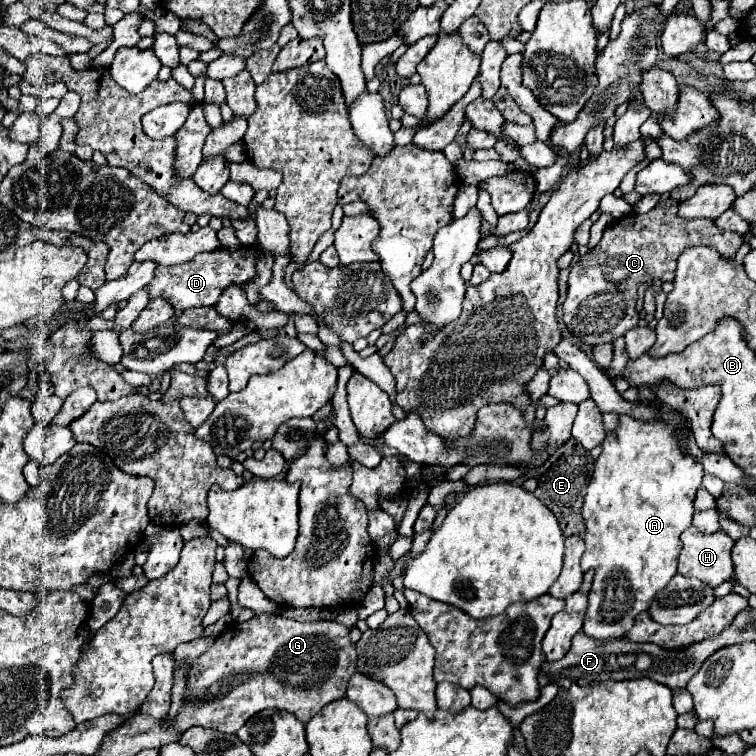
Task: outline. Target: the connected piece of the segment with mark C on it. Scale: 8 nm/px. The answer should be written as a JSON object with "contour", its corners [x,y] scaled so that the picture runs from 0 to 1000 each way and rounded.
{"contour":[[[884,265],[854,283],[831,283],[831,288],[820,288],[799,304],[799,312],[788,328],[754,352],[743,423],[754,442],[759,442],[770,455],[794,458],[812,452],[836,437],[844,429],[844,381],[849,376],[862,376],[868,370],[865,362],[873,362],[876,373],[889,373],[894,344],[905,328],[931,323],[937,328],[947,328],[947,333],[958,341],[971,341],[981,323],[979,310],[950,304],[937,288],[905,291],[894,283],[894,278],[897,270]]]}

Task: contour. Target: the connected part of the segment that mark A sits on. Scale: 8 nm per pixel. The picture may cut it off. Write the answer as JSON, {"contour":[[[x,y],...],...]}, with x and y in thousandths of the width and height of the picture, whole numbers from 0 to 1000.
{"contour":[[[884,545],[878,548],[878,553],[873,553],[870,561],[852,561],[847,556],[839,556],[833,550],[820,550],[820,563],[815,571],[807,571],[799,585],[796,585],[796,601],[791,603],[788,614],[786,614],[786,627],[783,627],[783,635],[778,640],[778,651],[775,651],[775,659],[772,659],[772,669],[770,669],[770,683],[772,683],[772,690],[775,690],[775,730],[770,735],[770,751],[783,751],[788,759],[786,759],[786,770],[783,770],[783,778],[780,778],[780,788],[778,788],[778,810],[775,810],[775,817],[772,817],[772,828],[770,828],[770,836],[780,844],[788,844],[788,847],[817,847],[817,844],[825,844],[828,836],[836,831],[841,815],[847,810],[854,810],[857,807],[857,799],[862,799],[862,788],[868,788],[870,780],[881,778],[881,772],[889,767],[889,762],[894,759],[894,749],[897,749],[897,735],[899,735],[899,706],[913,696],[915,690],[915,680],[918,680],[918,656],[921,656],[921,648],[926,646],[929,640],[929,630],[931,630],[931,622],[926,619],[926,614],[913,606],[913,601],[907,598],[907,593],[902,590],[902,585],[894,582],[894,577],[889,577],[897,556],[902,556],[902,548],[894,548],[894,545]]]}

